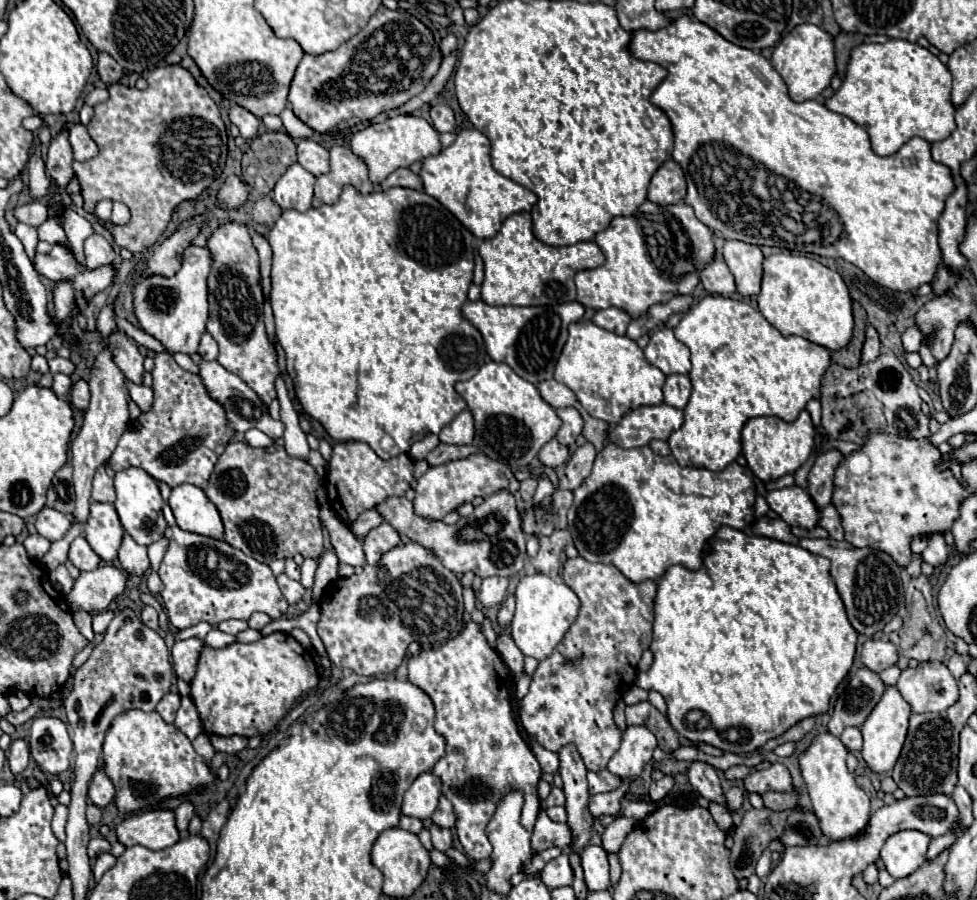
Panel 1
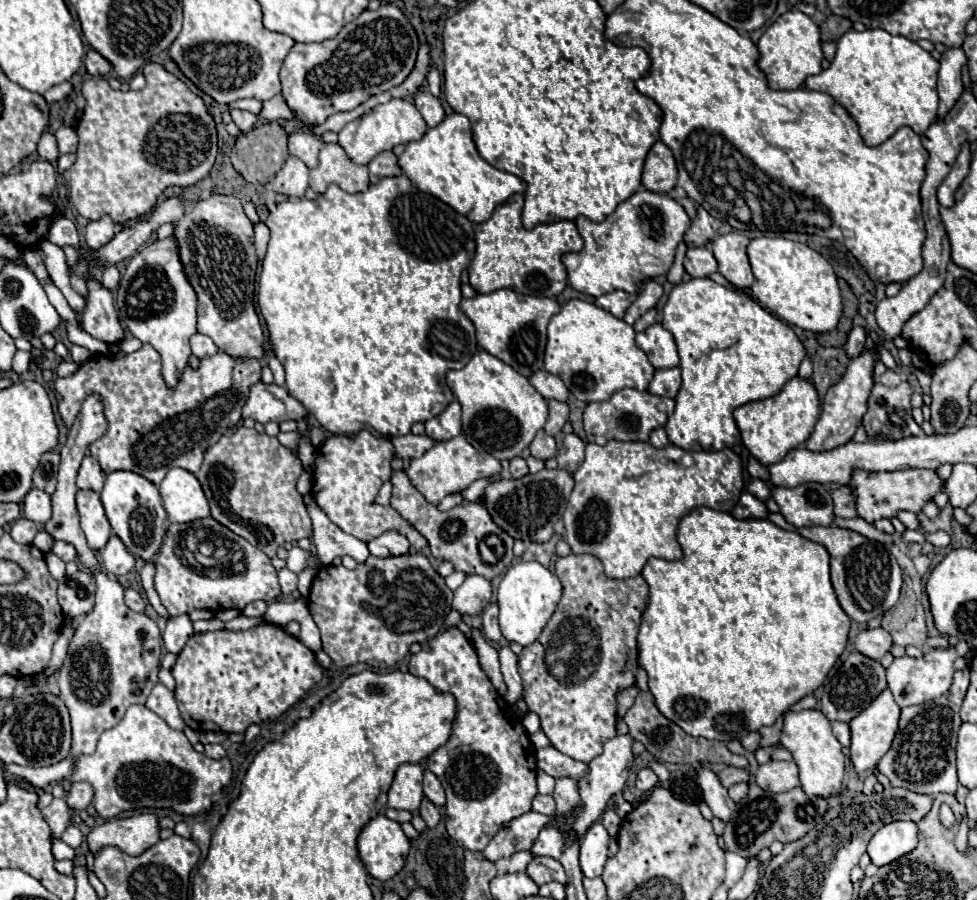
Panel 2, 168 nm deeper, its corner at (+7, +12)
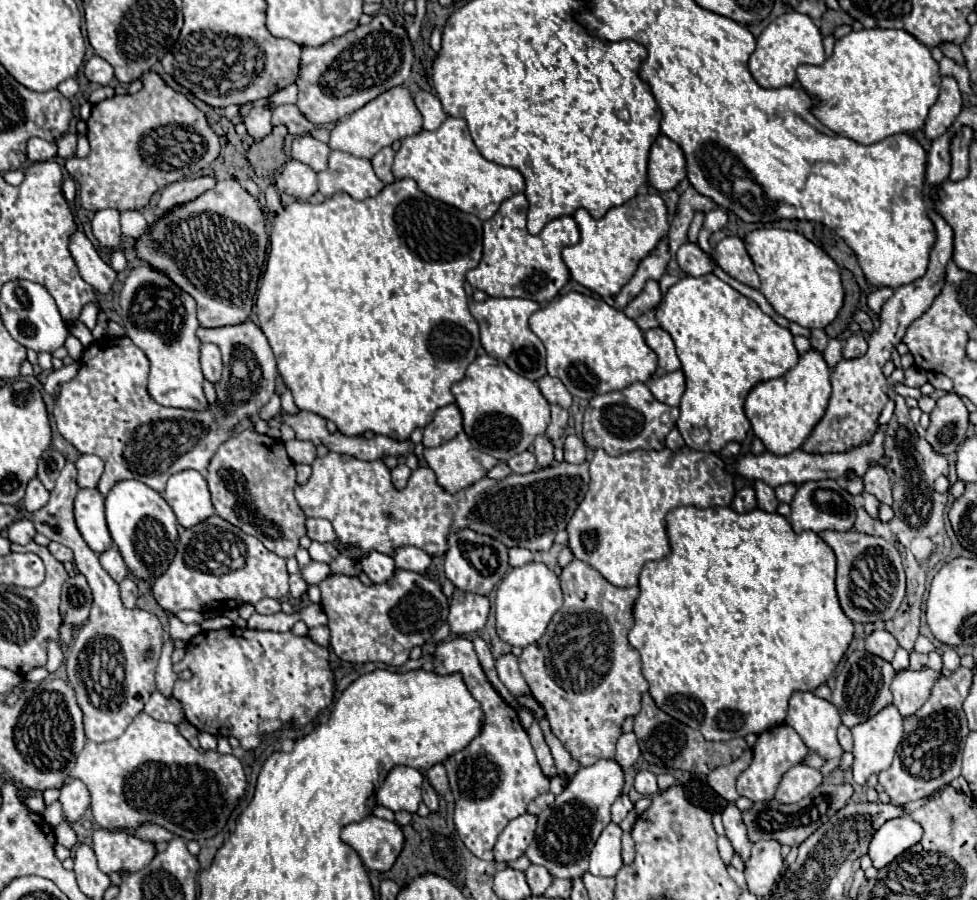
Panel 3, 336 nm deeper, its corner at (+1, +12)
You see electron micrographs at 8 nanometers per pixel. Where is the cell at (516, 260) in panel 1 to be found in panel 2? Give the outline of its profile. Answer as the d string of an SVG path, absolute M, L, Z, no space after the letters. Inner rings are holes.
M515 194L505 204L499 204L487 222L475 226L477 250L469 266L469 284L481 294L511 288L519 294L555 298L563 292L563 284L567 284L561 256L565 252L579 252L583 248L583 238L571 220L537 224L533 230L525 230L521 224L521 210L523 194Z

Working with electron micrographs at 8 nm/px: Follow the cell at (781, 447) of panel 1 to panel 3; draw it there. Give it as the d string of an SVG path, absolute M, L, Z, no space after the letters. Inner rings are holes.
M809 350L799 356L797 366L791 368L785 378L761 382L749 392L745 400L745 416L749 418L755 436L765 444L765 450L777 452L777 456L785 456L801 448L809 438L809 434L825 414L829 396L829 368L819 352Z

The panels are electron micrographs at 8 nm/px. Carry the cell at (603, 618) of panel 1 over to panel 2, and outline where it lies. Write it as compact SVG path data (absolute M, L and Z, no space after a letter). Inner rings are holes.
M569 554L557 564L567 564L559 580L563 584L563 598L557 604L551 620L541 636L523 648L519 654L519 674L523 678L523 698L527 708L541 718L541 728L559 752L579 762L591 762L603 752L603 744L615 736L617 722L617 694L635 684L637 674L637 632L641 624L641 610L647 606L647 584L643 576L627 580L611 580L603 574L601 562L591 554ZM589 592L597 596L597 604L589 606Z

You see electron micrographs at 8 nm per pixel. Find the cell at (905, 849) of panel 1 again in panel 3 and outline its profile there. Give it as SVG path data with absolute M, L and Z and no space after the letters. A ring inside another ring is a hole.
M901 816L887 820L873 836L869 844L869 856L875 868L883 868L893 862L901 852L909 850L923 836L923 828L911 818Z

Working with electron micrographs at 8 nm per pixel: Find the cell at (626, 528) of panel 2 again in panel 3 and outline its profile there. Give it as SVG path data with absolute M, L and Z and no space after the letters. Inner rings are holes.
M687 446L681 450L633 450L621 456L609 456L601 448L593 450L589 458L589 490L567 524L569 548L575 558L597 568L611 584L621 588L637 586L643 564L649 560L661 560L671 552L665 530L665 516L669 510L677 506L731 506L735 478L731 472L725 472L725 468L727 464L717 454L697 452Z

